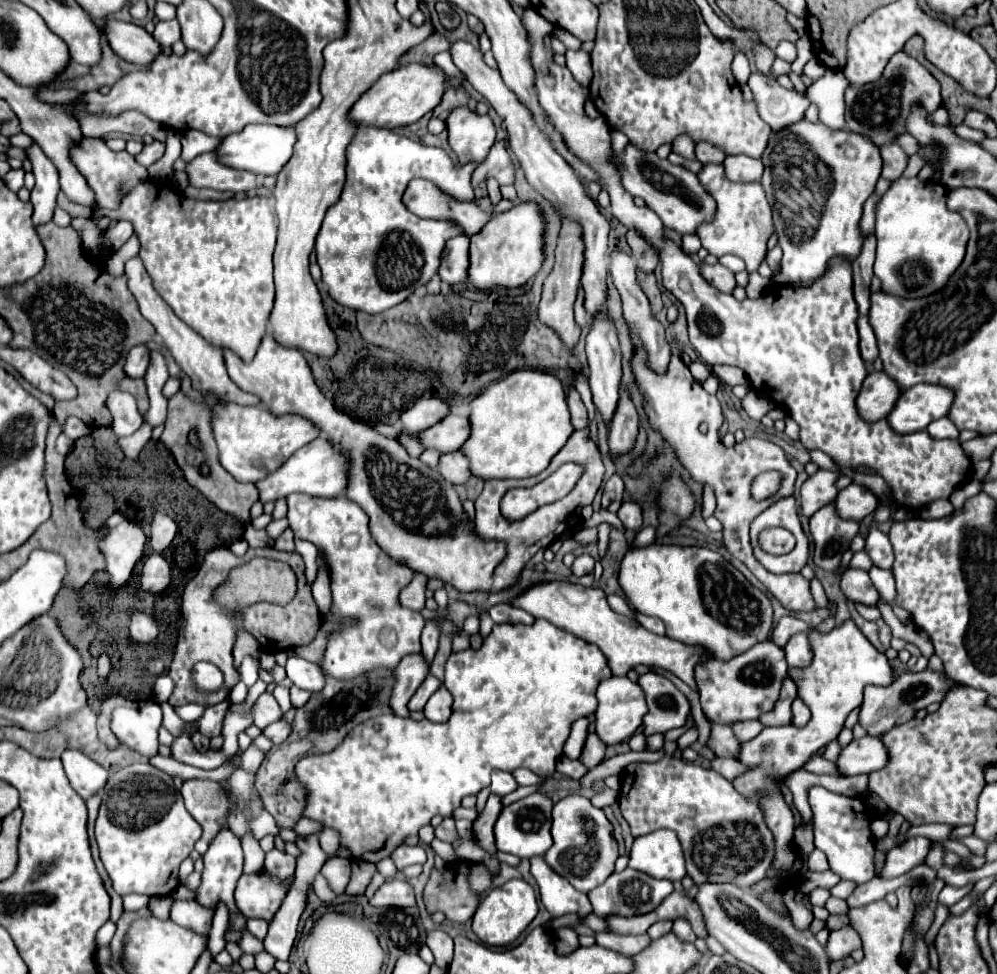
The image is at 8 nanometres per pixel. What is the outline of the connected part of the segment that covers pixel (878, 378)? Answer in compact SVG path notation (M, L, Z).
M883 371L869 373L855 401L859 417L869 423L885 419L891 411L891 405L895 405L895 397L899 397L899 393L901 391L899 387L895 387L895 381L891 381Z

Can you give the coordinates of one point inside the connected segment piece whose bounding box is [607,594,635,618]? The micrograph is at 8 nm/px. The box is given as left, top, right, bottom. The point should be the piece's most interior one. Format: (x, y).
(618, 603)

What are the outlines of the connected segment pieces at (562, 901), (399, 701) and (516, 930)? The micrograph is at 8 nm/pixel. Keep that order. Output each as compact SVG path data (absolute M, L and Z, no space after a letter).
M531 857L531 875L539 885L541 903L547 907L551 917L561 917L565 913L591 913L589 897L575 891L565 877L545 863L543 857Z
M421 653L407 655L401 659L401 663L393 671L395 685L393 685L393 693L391 693L391 709L395 715L409 717L407 701L417 691L417 687L423 683L427 673L429 673L429 667Z
M511 879L503 887L491 889L479 903L473 915L473 933L485 943L493 947L503 947L513 943L523 929L535 919L537 915L537 897L529 883L523 879Z

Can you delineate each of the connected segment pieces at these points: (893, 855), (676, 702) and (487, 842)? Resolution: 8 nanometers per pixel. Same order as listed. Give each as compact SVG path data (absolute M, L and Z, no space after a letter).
M909 837L903 845L899 845L887 853L887 859L883 863L879 877L893 879L893 877L899 877L899 875L907 873L909 869L917 867L919 863L925 861L925 857L929 853L929 845L931 845L931 841L927 837Z
M657 673L639 675L637 681L645 693L649 711L643 717L643 733L665 733L685 725L689 713L687 697L665 677Z
M491 793L489 799L487 799L487 805L483 809L483 813L479 815L479 819L473 823L473 837L477 841L479 847L483 847L485 851L489 851L491 855L495 855L497 847L495 847L495 833L493 833L493 827L501 815L501 797Z

